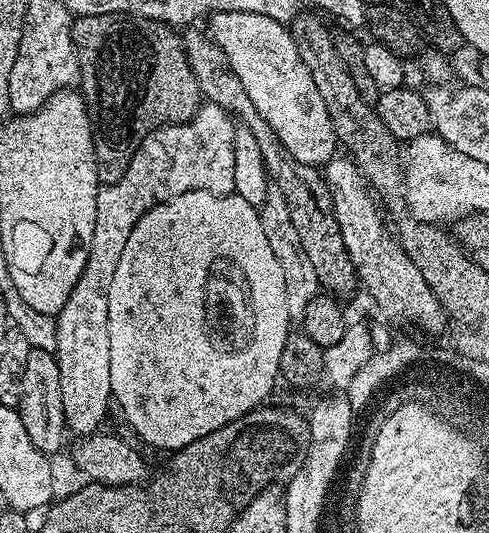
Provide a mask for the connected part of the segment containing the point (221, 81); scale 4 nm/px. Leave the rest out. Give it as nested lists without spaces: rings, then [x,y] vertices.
[[[187,28],[182,31],[181,41],[183,51],[189,60],[189,68],[193,68],[193,76],[199,85],[200,95],[207,102],[212,102],[223,107],[228,114],[239,118],[242,129],[253,132],[257,144],[261,147],[261,160],[265,160],[265,168],[273,183],[274,189],[285,196],[285,204],[289,204],[289,217],[293,219],[293,228],[297,228],[297,236],[301,236],[301,245],[317,268],[319,285],[324,291],[332,295],[351,294],[357,290],[357,275],[353,260],[349,260],[349,252],[345,248],[345,240],[341,240],[341,228],[337,224],[337,216],[333,212],[333,200],[327,187],[327,181],[323,178],[320,167],[301,164],[301,160],[295,159],[285,144],[277,140],[277,132],[265,124],[265,116],[253,108],[253,100],[249,100],[249,92],[237,80],[232,72],[229,60],[225,52],[208,36],[199,30]]]

